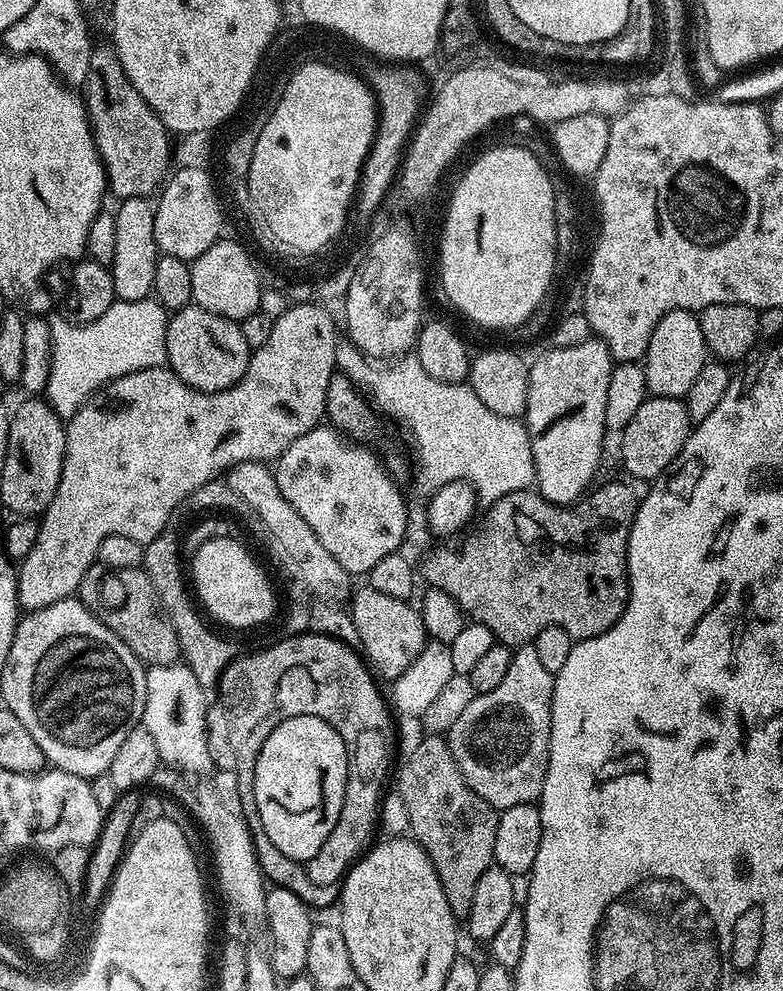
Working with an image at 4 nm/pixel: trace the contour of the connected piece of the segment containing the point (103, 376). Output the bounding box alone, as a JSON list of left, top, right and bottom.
[46,300,170,418]

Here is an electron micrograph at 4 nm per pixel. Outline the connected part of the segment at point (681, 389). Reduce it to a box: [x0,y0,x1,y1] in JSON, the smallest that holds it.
[642,310,709,398]

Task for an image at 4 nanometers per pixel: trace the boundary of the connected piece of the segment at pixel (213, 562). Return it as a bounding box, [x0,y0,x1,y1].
[190,536,276,628]

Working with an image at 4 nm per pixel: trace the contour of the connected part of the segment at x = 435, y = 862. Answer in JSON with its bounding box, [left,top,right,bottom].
[395,734,497,918]

